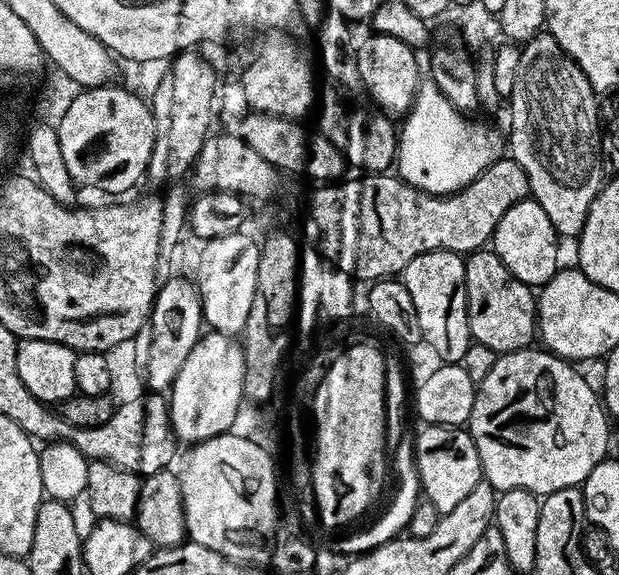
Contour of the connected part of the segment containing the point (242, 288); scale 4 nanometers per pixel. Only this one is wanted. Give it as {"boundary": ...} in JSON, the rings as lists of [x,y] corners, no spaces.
{"boundary":[[[241,230],[234,234],[226,234],[222,238],[214,238],[213,240],[207,241],[203,245],[204,248],[200,252],[200,265],[196,268],[196,276],[194,275],[195,283],[198,285],[198,291],[200,294],[200,309],[204,315],[204,324],[207,325],[211,331],[214,332],[225,332],[227,336],[233,338],[239,337],[244,331],[246,326],[246,318],[250,318],[250,302],[254,302],[254,286],[258,282],[258,258],[260,257],[260,244],[258,240],[255,240],[252,236],[247,236],[247,231]]]}

